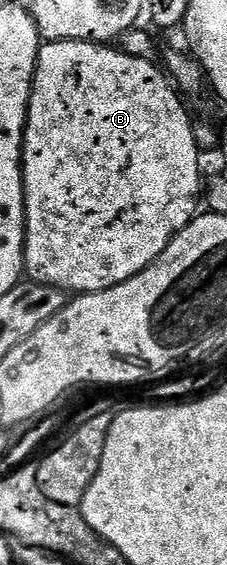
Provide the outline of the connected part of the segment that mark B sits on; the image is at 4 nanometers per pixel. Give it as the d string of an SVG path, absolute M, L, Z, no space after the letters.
M53 40L44 43L39 50L37 66L35 67L35 77L31 87L31 97L27 107L27 125L23 135L23 201L25 202L25 250L23 251L23 267L26 275L34 283L48 284L54 288L62 288L68 294L82 294L85 292L104 292L129 278L133 278L141 270L145 270L153 261L159 257L162 252L169 246L169 242L175 234L187 225L188 222L195 219L197 209L195 203L201 200L201 180L199 184L199 159L201 153L197 142L195 141L195 124L191 116L187 113L184 97L177 91L174 83L169 79L166 71L162 67L158 68L155 60L146 60L145 58L133 58L129 53L120 50L115 46L107 44L93 44L89 40Z

